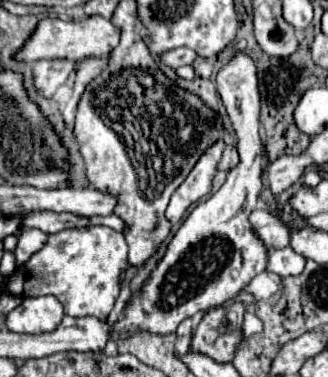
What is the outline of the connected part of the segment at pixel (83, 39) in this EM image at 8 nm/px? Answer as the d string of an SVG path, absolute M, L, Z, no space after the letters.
M86 17L82 21L60 21L60 19L44 19L38 23L30 41L16 53L16 59L22 61L40 61L40 59L72 59L82 61L86 57L106 57L118 45L118 29L114 29L112 21L104 17Z

